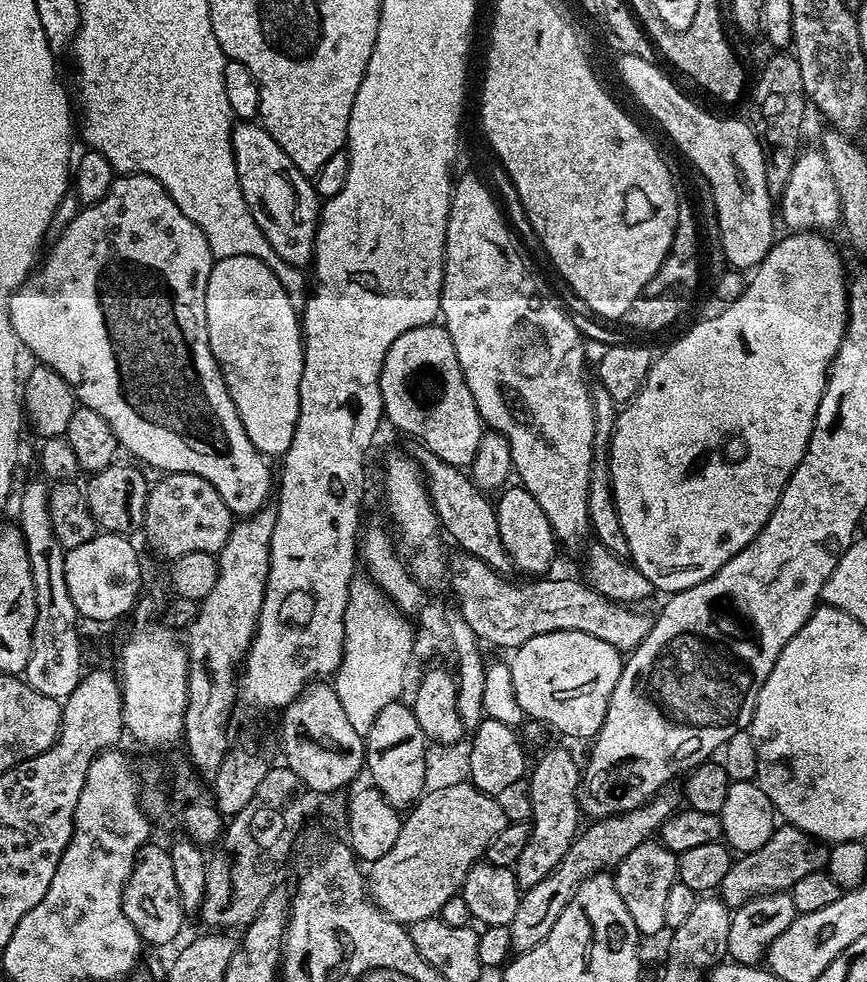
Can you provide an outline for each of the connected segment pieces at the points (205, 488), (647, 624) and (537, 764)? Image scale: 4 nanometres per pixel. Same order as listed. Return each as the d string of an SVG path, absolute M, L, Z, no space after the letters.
M174 472L149 487L142 536L148 539L149 546L158 555L165 556L165 561L171 562L182 554L218 554L232 533L233 523L233 514L226 502L222 502L222 494L218 494L206 478L198 478L198 474L189 472Z
M456 554L456 557L451 557L448 574L446 577L447 587L452 587L452 596L456 599L454 604L455 611L459 612L460 617L466 622L466 626L470 626L470 630L474 630L476 639L483 642L485 645L493 644L496 648L508 648L507 650L515 650L521 648L526 642L530 642L530 638L538 638L538 634L550 634L551 632L561 632L562 630L574 630L582 634L594 634L594 638L602 638L602 642L610 642L610 646L619 648L621 653L631 653L632 649L636 648L646 638L646 634L652 629L653 617L647 616L646 613L640 612L639 607L629 606L627 604L615 604L613 600L607 600L602 594L598 594L598 590L594 590L583 579L577 580L550 580L551 578L532 578L527 582L529 584L514 584L507 575L501 574L493 570L490 566L486 566L486 562L482 562L478 558L467 554Z
M548 748L534 760L527 781L532 819L526 846L522 846L522 854L518 854L518 862L514 865L516 881L521 889L538 886L538 882L542 882L558 862L562 862L566 850L570 850L581 831L582 804L579 799L576 801L576 791L579 793L582 788L581 761L576 761L568 748Z

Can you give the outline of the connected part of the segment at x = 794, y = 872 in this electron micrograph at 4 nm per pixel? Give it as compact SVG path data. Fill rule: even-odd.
M781 823L774 828L764 846L733 859L730 870L726 870L726 878L722 878L718 895L729 908L741 908L747 900L753 900L758 895L773 890L788 892L794 886L794 882L798 882L798 878L805 874L825 871L828 858L829 849L821 841L798 830L793 824Z

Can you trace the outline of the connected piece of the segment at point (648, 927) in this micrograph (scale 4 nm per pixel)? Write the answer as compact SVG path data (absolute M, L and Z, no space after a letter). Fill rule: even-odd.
M653 838L630 850L630 854L626 854L626 858L622 858L620 865L614 869L618 895L626 910L630 910L630 918L634 918L634 926L638 926L641 937L648 938L665 931L666 901L670 898L670 886L678 882L677 859L677 853Z

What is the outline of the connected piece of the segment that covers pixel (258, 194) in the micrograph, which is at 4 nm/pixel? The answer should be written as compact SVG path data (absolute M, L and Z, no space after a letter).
M240 122L233 127L232 153L238 170L238 186L242 186L242 198L246 198L250 214L254 214L254 222L258 222L258 230L266 234L270 250L274 250L282 262L307 269L312 262L312 247L322 207L313 181L296 169L286 150L270 138L259 122Z

